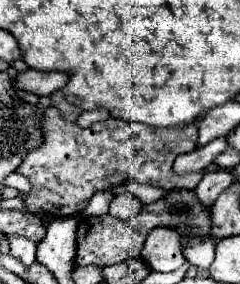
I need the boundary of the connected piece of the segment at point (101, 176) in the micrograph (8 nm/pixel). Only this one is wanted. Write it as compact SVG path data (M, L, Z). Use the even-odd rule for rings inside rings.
M48 107L48 111L42 111L42 131L44 143L36 147L36 151L30 151L24 157L24 163L20 163L16 169L16 173L24 175L32 185L28 195L20 193L26 209L32 213L50 217L82 213L96 191L106 191L122 185L124 181L150 183L164 189L194 189L204 177L204 171L188 173L180 175L176 183L176 175L172 173L174 159L180 153L196 149L196 123L180 127L178 135L176 129L154 129L112 117L92 125L90 129L82 129L76 123L66 123L56 107Z

